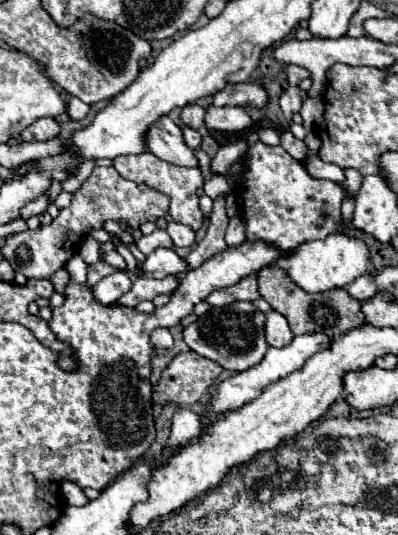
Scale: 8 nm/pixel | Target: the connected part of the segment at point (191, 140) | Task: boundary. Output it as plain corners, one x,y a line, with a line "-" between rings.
183,126
181,130
183,130
183,140
185,140
185,144
187,144
191,150
195,150
195,148
201,144
201,134
199,134
197,130
189,128
189,126

